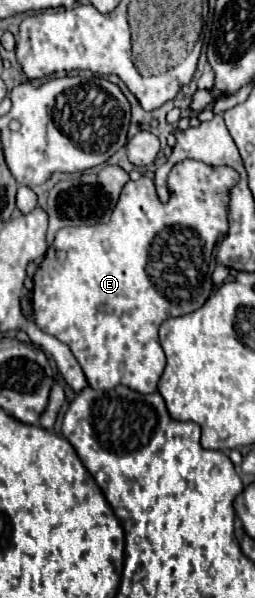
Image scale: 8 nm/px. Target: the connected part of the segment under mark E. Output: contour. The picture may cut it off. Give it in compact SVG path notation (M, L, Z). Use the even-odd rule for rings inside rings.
M183 160L179 162L175 168L181 168L181 176L173 176L171 178L171 198L167 204L163 204L159 198L157 198L157 192L155 192L155 184L149 176L141 176L137 182L127 182L123 192L121 192L121 198L113 210L113 216L107 224L95 224L95 226L67 226L67 228L61 228L57 234L55 234L55 242L53 246L47 250L45 254L45 260L43 264L37 268L35 276L33 276L33 296L31 296L31 304L33 304L33 320L35 324L55 336L57 340L61 340L63 344L67 344L73 352L73 356L77 358L77 362L81 364L81 370L89 382L91 388L99 390L99 392L105 392L105 390L111 390L119 384L139 392L139 394L151 394L157 390L157 384L159 384L159 378L163 374L163 368L165 368L165 354L159 346L159 326L171 316L171 318L177 318L177 316L185 316L185 314L191 314L195 310L199 310L211 296L213 292L213 282L211 282L211 274L215 270L215 258L213 258L213 250L215 250L215 244L219 244L223 240L223 236L227 234L227 190L231 186L237 184L239 176L233 168L211 168L211 166L205 166L203 162L197 162L197 160Z

